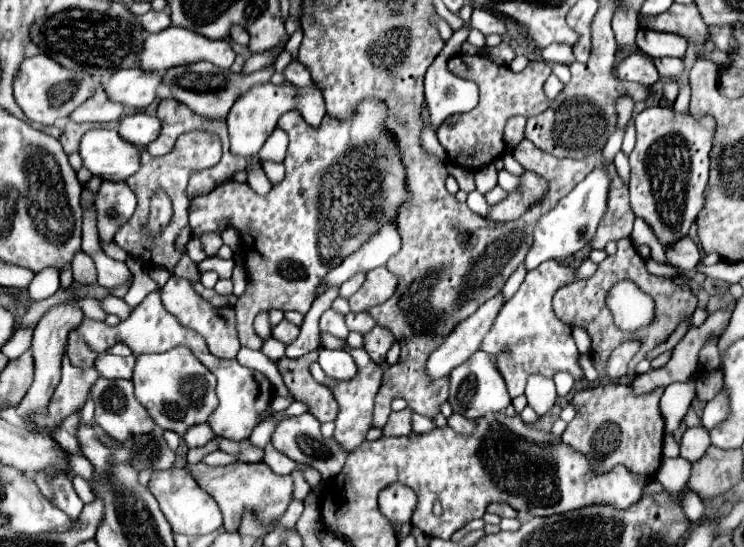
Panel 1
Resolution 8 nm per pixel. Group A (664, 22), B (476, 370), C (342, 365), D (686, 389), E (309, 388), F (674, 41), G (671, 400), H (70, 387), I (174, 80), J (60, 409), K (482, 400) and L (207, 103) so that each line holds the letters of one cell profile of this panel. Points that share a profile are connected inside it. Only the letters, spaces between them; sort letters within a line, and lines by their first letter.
A
B K
C
D G
E
F
H J
I L

